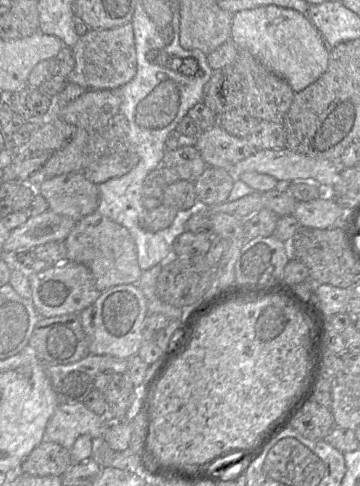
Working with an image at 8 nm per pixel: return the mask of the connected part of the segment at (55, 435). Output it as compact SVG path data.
M59 403L47 422L43 440L71 450L81 435L89 435L92 439L103 438L104 420L104 417L89 410L84 403Z

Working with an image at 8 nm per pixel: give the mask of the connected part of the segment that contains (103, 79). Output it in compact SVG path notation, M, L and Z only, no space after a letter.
M131 21L110 29L90 29L72 47L75 65L67 75L67 83L90 90L118 88L128 83L137 72L134 32Z

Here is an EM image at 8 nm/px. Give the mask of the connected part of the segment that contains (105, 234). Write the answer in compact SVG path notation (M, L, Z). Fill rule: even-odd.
M97 211L76 221L64 242L67 260L88 267L100 292L117 285L137 284L141 277L142 270L138 265L137 247L131 234L124 226Z

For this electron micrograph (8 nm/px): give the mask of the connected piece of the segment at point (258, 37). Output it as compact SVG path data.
M266 5L238 11L233 14L230 39L286 80L295 93L319 79L328 67L330 48L307 15L294 9Z

